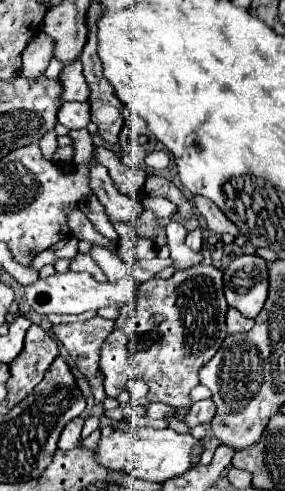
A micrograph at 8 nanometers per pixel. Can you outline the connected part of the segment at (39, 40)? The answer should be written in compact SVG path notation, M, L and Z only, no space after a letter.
M40 31L24 49L22 75L26 75L26 79L38 79L46 71L50 59L52 59L52 41L44 31Z

